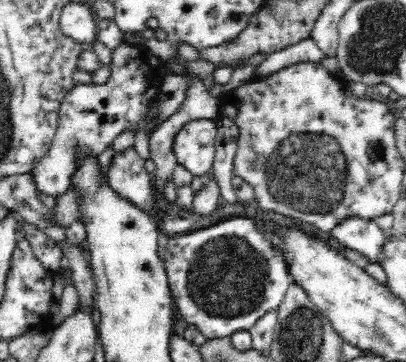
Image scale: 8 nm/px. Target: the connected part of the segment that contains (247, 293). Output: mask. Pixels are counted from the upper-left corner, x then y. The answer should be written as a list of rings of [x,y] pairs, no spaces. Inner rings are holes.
[[[245,214],[169,237],[165,268],[182,319],[208,341],[250,331],[266,313],[278,309],[294,283],[282,256]]]

